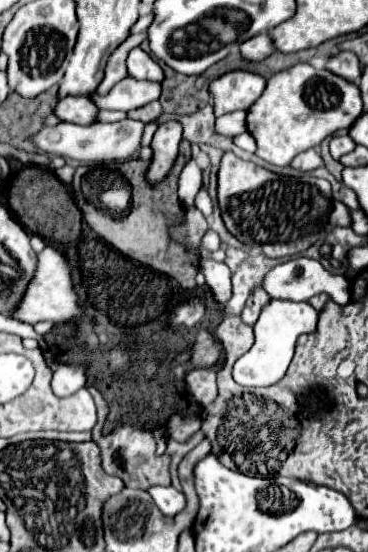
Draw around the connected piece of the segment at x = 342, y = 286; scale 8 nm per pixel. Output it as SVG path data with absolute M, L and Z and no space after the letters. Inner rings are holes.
M309 257L291 259L287 263L281 263L281 265L273 267L271 271L267 271L267 275L263 277L263 289L269 293L269 297L287 299L287 301L309 301L313 295L323 293L323 291L329 293L329 297L339 305L345 305L351 299L349 281L343 275L329 273L319 261L309 259Z

